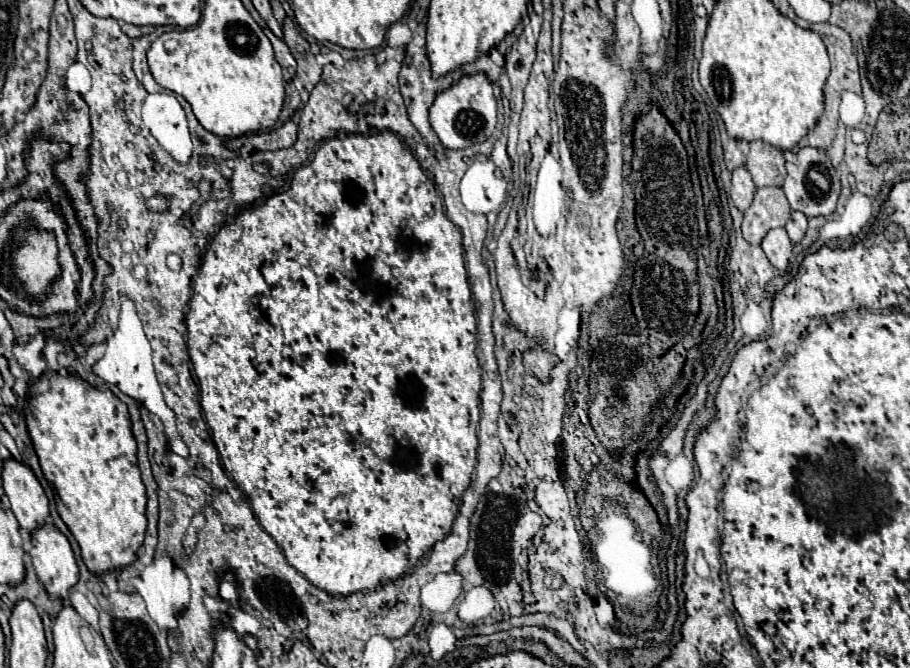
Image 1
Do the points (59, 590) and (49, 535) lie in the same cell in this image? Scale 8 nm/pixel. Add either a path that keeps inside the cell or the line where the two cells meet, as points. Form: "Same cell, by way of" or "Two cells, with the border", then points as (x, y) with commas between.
Same cell, by way of (61, 582), (61, 560)

